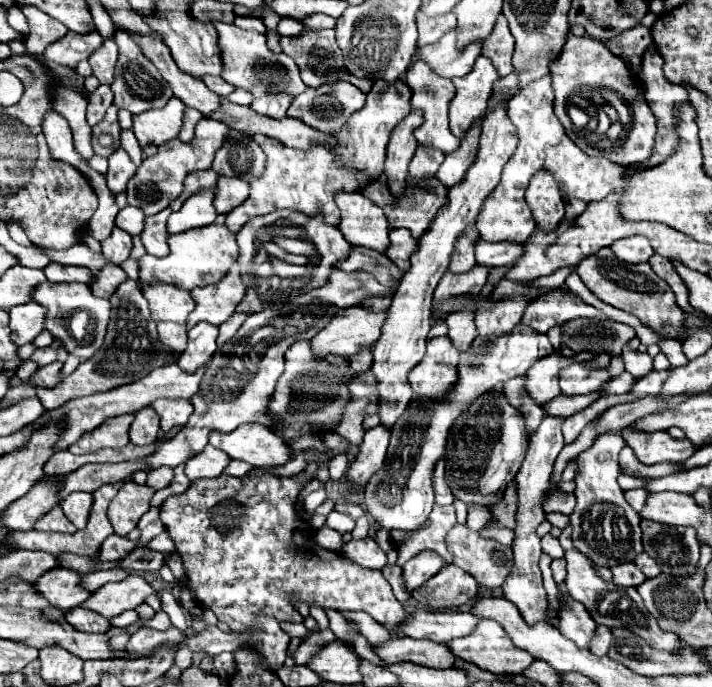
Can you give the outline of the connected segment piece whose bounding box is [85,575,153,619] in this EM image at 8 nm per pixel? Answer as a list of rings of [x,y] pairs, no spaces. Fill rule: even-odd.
[[[129,575],[125,581],[107,583],[97,593],[93,593],[85,605],[91,611],[101,613],[107,619],[121,615],[123,611],[135,609],[153,593],[151,585],[137,575]]]

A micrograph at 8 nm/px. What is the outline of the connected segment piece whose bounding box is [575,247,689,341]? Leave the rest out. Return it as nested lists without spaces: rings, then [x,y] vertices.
[[[605,247],[595,257],[583,259],[575,267],[575,273],[579,273],[583,283],[601,301],[635,315],[643,325],[651,327],[653,333],[659,335],[661,339],[685,341],[689,337],[687,329],[683,329],[683,311],[675,303],[675,295],[673,295],[671,287],[661,277],[655,275],[655,271],[651,269],[649,263],[639,263],[639,265],[623,263],[613,255],[611,249]]]

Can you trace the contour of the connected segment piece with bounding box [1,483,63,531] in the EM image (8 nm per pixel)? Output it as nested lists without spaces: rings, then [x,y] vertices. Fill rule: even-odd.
[[[35,483],[29,493],[17,499],[1,517],[1,523],[9,529],[29,531],[37,523],[43,513],[49,513],[63,499],[59,497],[59,485],[51,483]]]

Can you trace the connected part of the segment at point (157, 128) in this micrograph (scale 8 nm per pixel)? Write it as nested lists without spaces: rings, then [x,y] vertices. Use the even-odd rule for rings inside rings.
[[[171,97],[169,103],[161,109],[143,111],[139,115],[133,115],[133,133],[137,135],[141,147],[149,143],[167,143],[177,137],[181,129],[185,105],[177,97]]]

